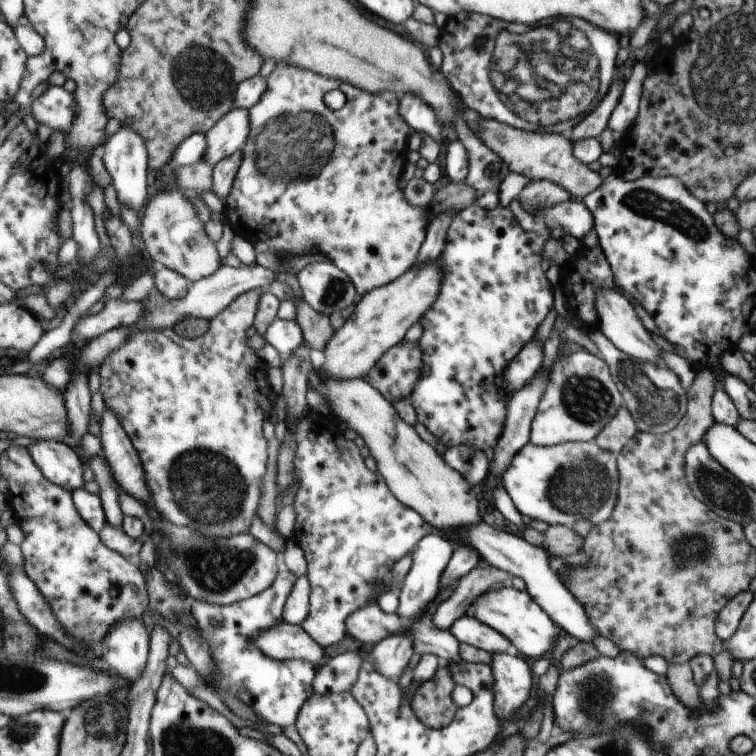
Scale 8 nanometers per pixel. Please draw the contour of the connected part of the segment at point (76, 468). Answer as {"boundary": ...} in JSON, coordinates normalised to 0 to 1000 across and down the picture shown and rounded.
{"boundary":[[[52,582],[37,591],[48,615],[57,627],[74,642],[90,649],[110,647],[112,635],[111,608],[89,585],[74,582]]]}

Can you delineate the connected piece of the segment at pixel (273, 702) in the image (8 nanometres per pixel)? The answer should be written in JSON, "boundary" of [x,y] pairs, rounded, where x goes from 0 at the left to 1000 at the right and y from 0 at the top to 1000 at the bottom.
{"boundary":[[[374,751],[366,759],[366,765],[360,770],[360,774],[354,775],[348,784],[310,796],[307,800],[290,802],[254,794],[251,796],[251,811],[258,819],[265,844],[275,852],[278,866],[284,880],[284,889],[276,898],[266,898],[251,878],[245,882],[242,880],[231,880],[222,885],[222,890],[231,898],[231,902],[235,902],[245,913],[255,910],[255,907],[261,913],[269,911],[269,907],[278,909],[283,918],[287,917],[290,919],[292,927],[294,918],[298,914],[307,915],[321,931],[329,934],[332,942],[341,947],[343,955],[366,958],[370,962],[390,958],[392,950],[396,947],[396,939],[401,935],[403,926],[413,921],[414,902],[422,881],[401,872],[368,874],[366,872],[356,870],[354,866],[348,865],[341,857],[337,857],[333,847],[351,832],[360,831],[360,828],[374,823],[374,803],[392,763],[392,761],[385,759],[380,753]]]}

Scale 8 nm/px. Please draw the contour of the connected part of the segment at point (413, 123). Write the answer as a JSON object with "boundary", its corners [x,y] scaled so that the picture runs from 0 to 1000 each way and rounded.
{"boundary":[[[536,123],[528,128],[526,147],[536,156],[544,171],[549,175],[565,176],[573,185],[579,189],[581,185],[581,164],[577,160],[575,149],[570,142],[566,142],[556,127]]]}

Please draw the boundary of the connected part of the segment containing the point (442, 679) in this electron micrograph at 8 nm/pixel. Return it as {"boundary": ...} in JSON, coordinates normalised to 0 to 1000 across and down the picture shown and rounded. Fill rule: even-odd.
{"boundary":[[[585,877],[574,894],[558,902],[546,915],[544,940],[562,962],[587,963],[603,950],[610,934],[599,929],[599,913],[604,913],[604,903],[598,899]]]}

